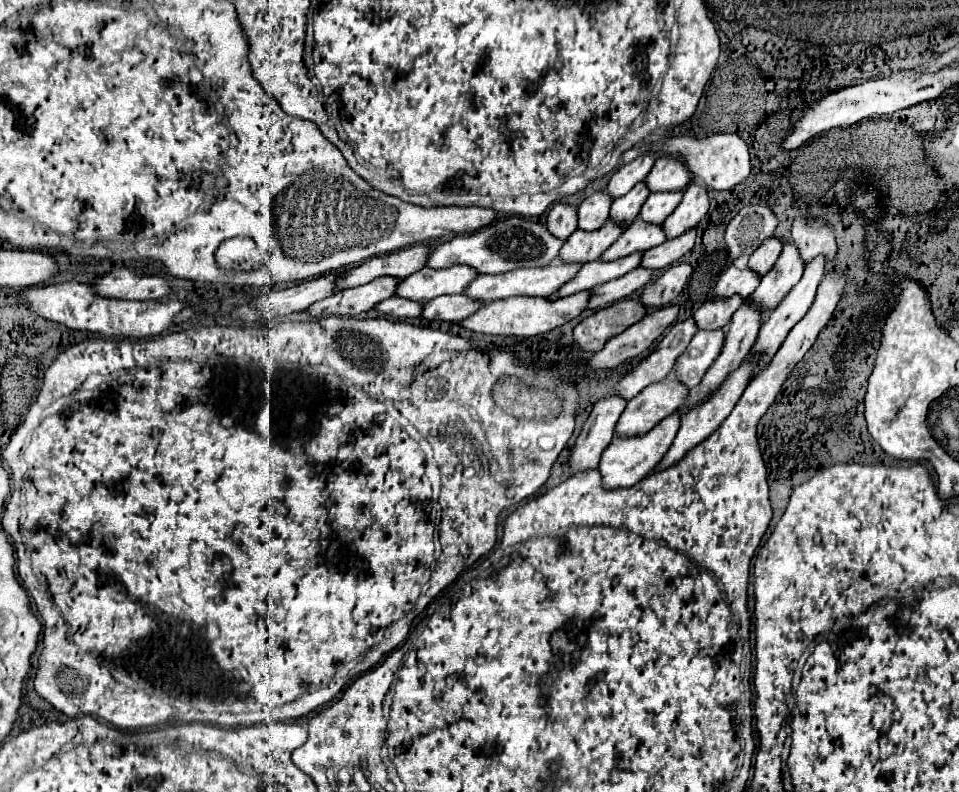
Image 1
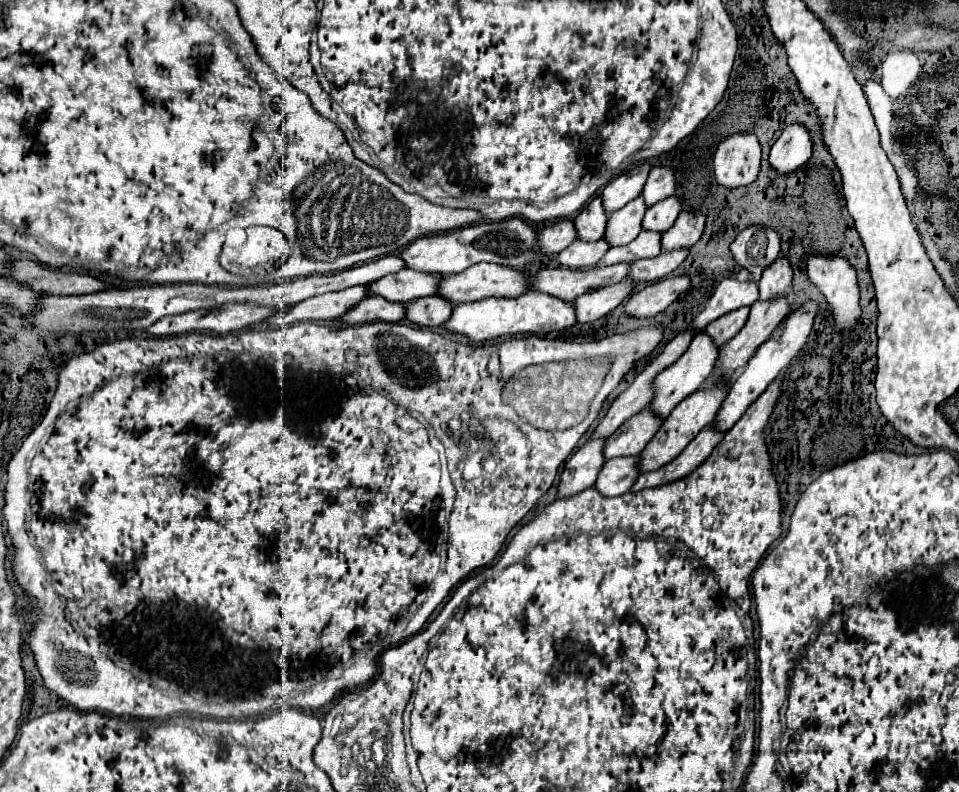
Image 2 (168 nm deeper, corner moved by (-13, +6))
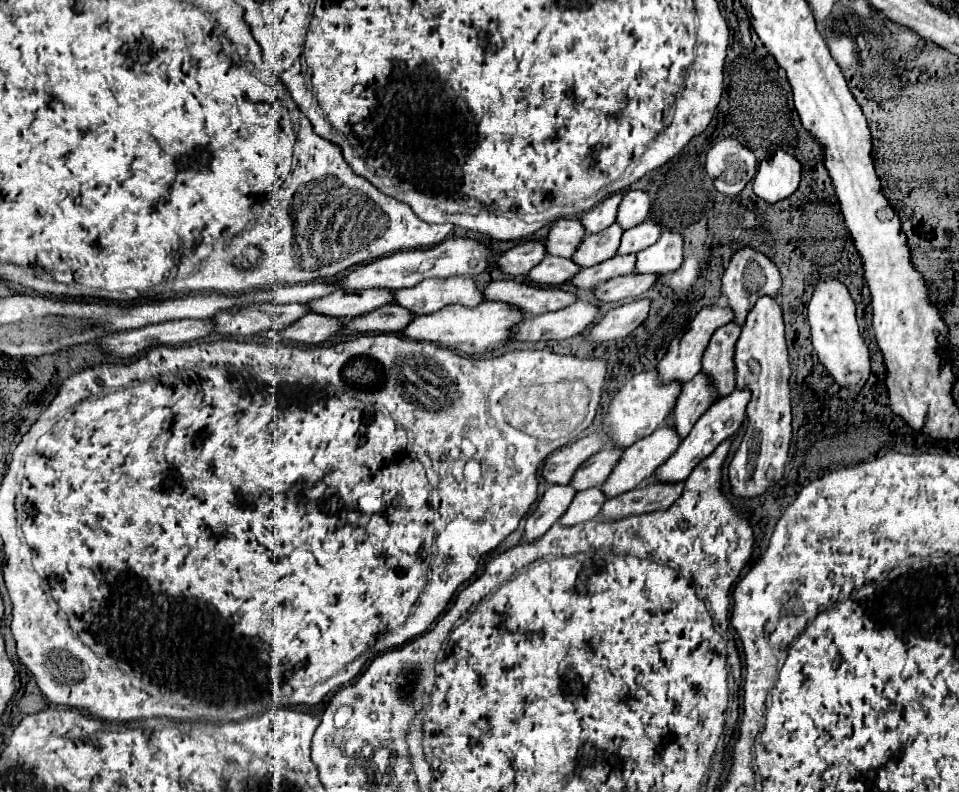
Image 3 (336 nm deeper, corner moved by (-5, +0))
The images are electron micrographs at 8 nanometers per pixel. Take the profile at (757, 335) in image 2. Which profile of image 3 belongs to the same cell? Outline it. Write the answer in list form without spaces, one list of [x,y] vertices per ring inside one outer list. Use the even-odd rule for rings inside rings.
[[[700,372],[696,380],[682,384],[680,396],[666,424],[674,428],[680,438],[686,438],[696,420],[710,408],[712,402],[712,388],[708,388],[708,380],[704,380],[704,374]]]

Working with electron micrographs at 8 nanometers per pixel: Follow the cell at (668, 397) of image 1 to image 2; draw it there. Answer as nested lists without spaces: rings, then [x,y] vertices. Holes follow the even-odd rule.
[[[644,408],[638,414],[634,414],[606,440],[604,446],[606,460],[640,454],[646,448],[646,444],[654,438],[662,422],[664,418],[658,418],[658,414],[652,412],[652,408]]]

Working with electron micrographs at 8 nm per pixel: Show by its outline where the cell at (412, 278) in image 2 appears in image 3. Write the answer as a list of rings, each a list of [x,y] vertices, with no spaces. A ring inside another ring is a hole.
[[[372,288],[372,292],[330,292],[318,300],[306,302],[308,312],[336,318],[352,318],[362,312],[372,312],[388,304],[388,296],[392,292],[380,292],[380,288]]]

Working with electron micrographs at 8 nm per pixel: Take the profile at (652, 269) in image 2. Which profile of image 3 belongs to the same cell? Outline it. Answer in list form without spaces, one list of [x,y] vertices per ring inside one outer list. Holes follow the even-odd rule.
[[[628,274],[606,280],[604,284],[596,286],[594,296],[598,302],[620,302],[620,300],[634,300],[640,298],[656,280],[658,276],[652,274]]]

